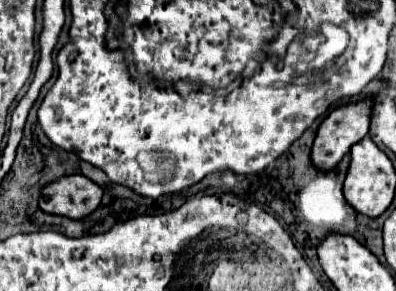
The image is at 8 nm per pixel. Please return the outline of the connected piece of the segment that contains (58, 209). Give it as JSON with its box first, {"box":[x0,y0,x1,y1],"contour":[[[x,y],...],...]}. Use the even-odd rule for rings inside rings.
{"box":[39,174,103,220],"contour":[[[81,174],[63,176],[41,190],[39,206],[47,214],[81,220],[101,204],[103,188]]]}

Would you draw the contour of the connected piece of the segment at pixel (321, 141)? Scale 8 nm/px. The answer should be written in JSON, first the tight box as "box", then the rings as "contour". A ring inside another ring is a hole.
{"box":[311,102,371,170],"contour":[[[357,102],[333,110],[319,126],[313,148],[311,162],[319,170],[335,168],[349,148],[361,142],[369,132],[371,102]]]}

